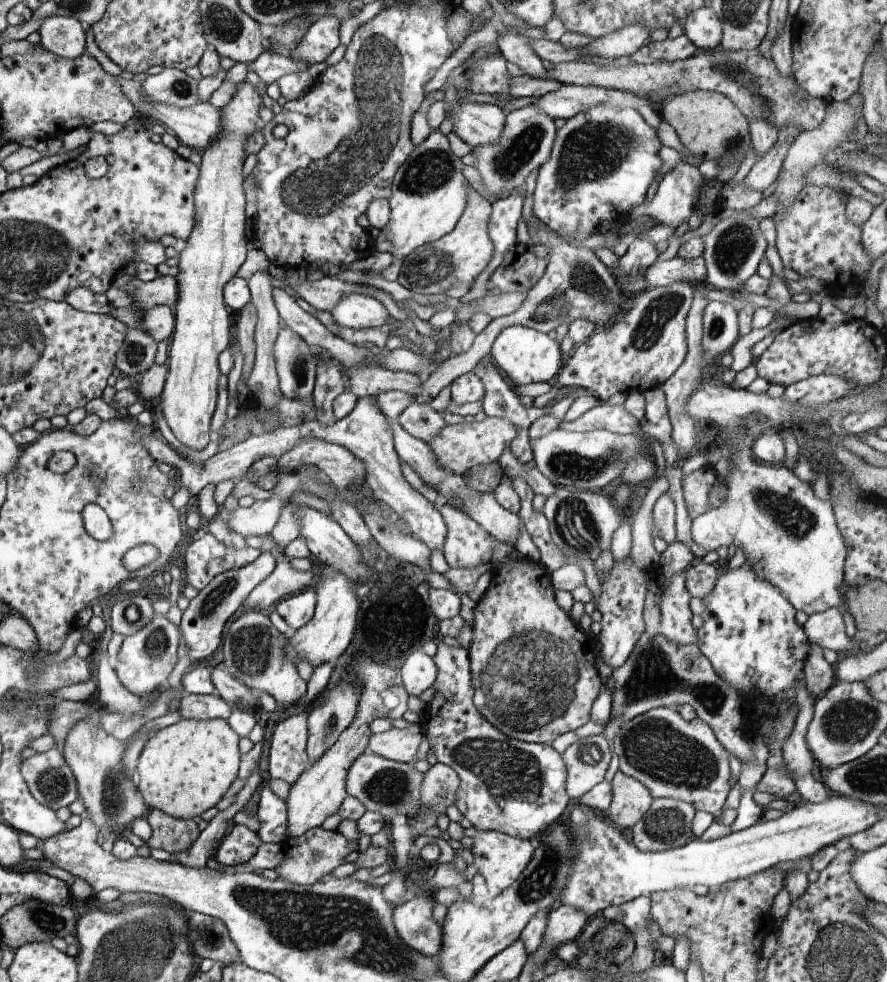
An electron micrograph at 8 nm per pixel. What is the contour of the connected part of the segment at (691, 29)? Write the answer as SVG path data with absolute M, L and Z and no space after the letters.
M708 5L688 13L683 30L698 50L720 47L723 37L722 21Z

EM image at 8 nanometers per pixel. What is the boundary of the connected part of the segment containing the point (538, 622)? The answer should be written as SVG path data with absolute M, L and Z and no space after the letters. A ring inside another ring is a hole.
M520 557L514 561L511 560L508 565L496 564L495 568L487 574L487 577L490 580L490 584L483 597L477 601L473 641L469 648L469 659L475 690L473 696L474 704L479 712L482 713L482 716L507 737L531 743L548 743L550 745L560 735L576 730L591 720L591 708L602 686L602 680L597 669L596 644L591 639L591 635L583 631L579 625L577 626L556 604L556 590L551 581L551 572L544 565Z

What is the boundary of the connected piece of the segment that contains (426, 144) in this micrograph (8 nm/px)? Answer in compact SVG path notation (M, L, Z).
M433 132L420 146L413 147L411 155L398 167L391 186L389 200L391 217L381 233L386 231L386 239L394 244L393 257L404 258L409 252L426 243L434 242L454 230L467 205L468 191L473 189L464 177L464 163L450 149L447 134Z

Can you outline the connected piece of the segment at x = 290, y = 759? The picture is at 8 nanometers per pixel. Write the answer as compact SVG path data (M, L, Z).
M306 710L276 724L268 750L268 772L293 785L312 762L307 755L308 723Z

